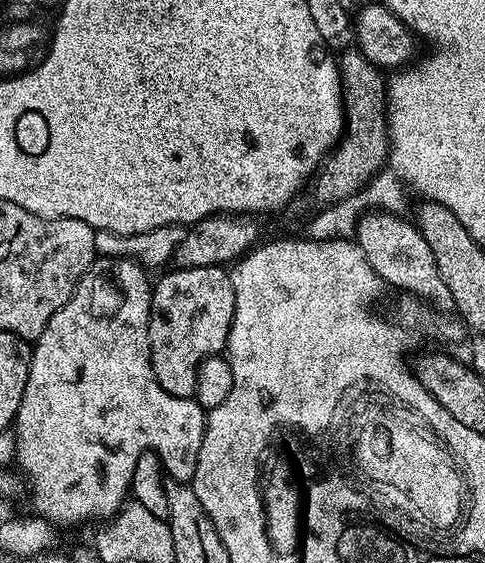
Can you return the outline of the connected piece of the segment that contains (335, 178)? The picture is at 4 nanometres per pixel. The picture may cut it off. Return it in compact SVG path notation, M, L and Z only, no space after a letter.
M350 47L343 54L338 54L339 78L343 81L343 135L339 144L327 155L326 161L321 166L321 171L316 172L313 178L315 197L320 206L333 205L352 197L354 193L366 187L374 179L375 174L384 168L389 142L387 139L387 83L388 78L384 70L378 69L365 55L359 53L358 48Z

